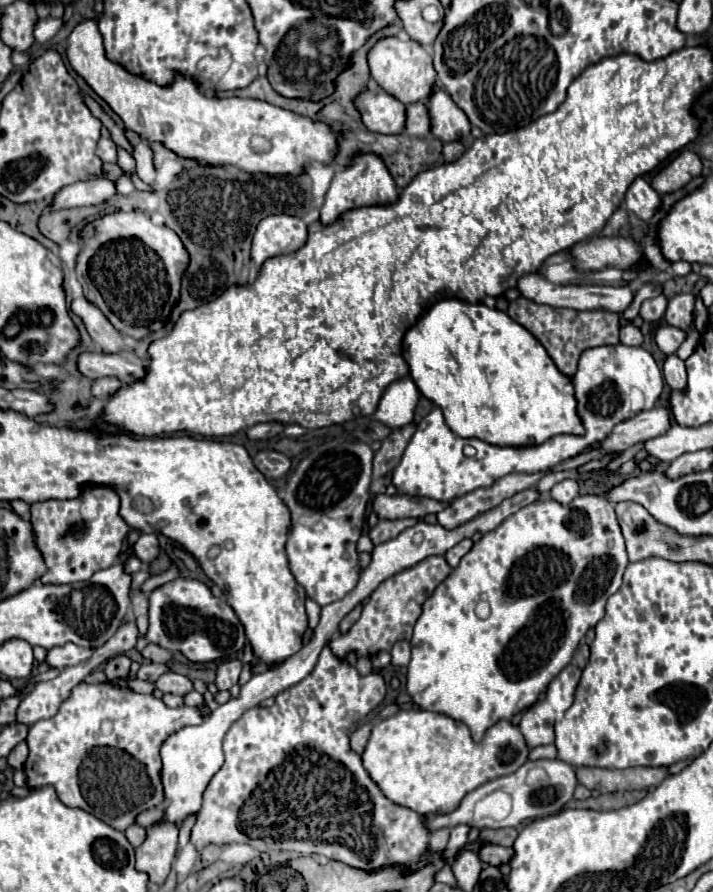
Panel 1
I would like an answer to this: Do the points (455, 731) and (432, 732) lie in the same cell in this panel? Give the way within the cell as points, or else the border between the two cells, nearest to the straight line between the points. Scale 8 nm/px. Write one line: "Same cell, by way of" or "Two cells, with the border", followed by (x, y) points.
Same cell, by way of (446, 742)

